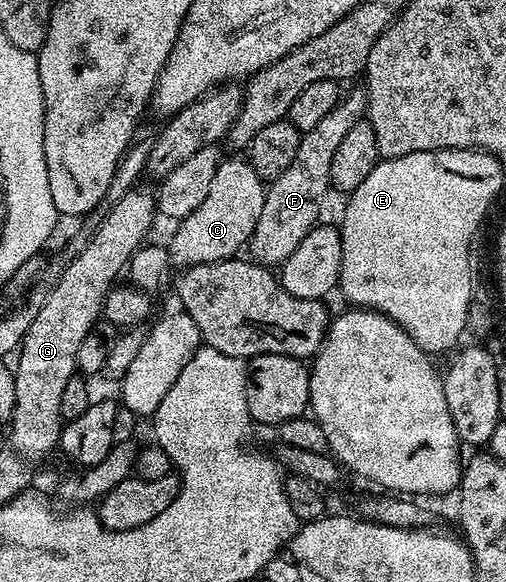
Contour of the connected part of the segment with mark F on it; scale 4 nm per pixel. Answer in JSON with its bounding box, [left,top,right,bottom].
[248,89,367,268]

